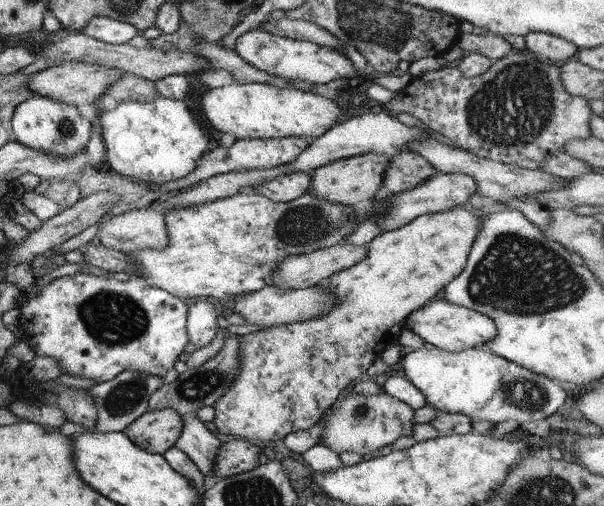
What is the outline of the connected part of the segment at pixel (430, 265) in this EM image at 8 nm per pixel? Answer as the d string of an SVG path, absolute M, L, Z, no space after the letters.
M469 206L457 207L446 212L436 214L425 214L418 217L415 221L409 222L406 226L401 226L396 230L386 230L379 237L376 237L369 244L368 256L354 265L348 270L335 274L328 280L328 295L332 299L336 299L338 303L334 303L326 313L322 313L320 317L310 317L308 321L296 321L296 323L288 323L288 325L272 325L264 326L262 330L256 333L250 333L240 336L240 373L234 377L232 385L229 389L214 403L215 419L214 425L216 431L222 439L241 438L252 441L276 441L282 440L286 435L296 431L303 431L314 426L320 417L342 396L346 387L356 381L358 377L362 377L367 373L369 367L380 358L380 355L386 350L386 347L392 346L400 337L402 328L405 328L406 317L420 309L426 301L430 301L446 288L446 285L459 277L464 271L475 236L479 233L481 219L477 216L478 211L473 211Z

